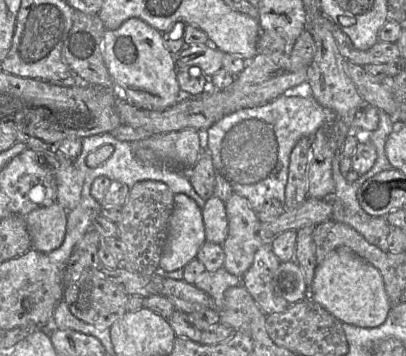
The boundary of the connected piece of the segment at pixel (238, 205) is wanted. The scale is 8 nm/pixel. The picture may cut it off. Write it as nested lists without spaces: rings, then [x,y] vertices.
[[[233,193],[225,204],[228,219],[228,236],[222,245],[225,253],[224,267],[229,273],[242,279],[244,273],[251,267],[258,248],[264,242],[271,241],[263,241],[259,236],[261,221],[245,197]]]

